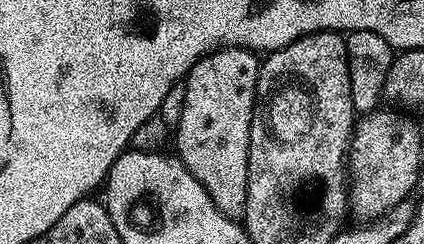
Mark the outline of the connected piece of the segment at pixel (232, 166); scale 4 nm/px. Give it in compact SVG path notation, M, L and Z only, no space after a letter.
M226 46L222 50L214 50L205 54L190 68L188 77L183 79L184 103L182 104L182 116L180 117L180 125L175 127L174 130L174 142L176 138L175 153L184 161L186 168L194 176L194 180L198 180L198 184L202 184L202 188L206 188L210 200L214 200L218 209L228 218L237 220L243 219L244 209L246 208L246 184L248 183L248 161L250 160L250 124L252 123L252 107L256 105L256 81L260 75L260 64L261 59L253 51L245 50L242 46Z

